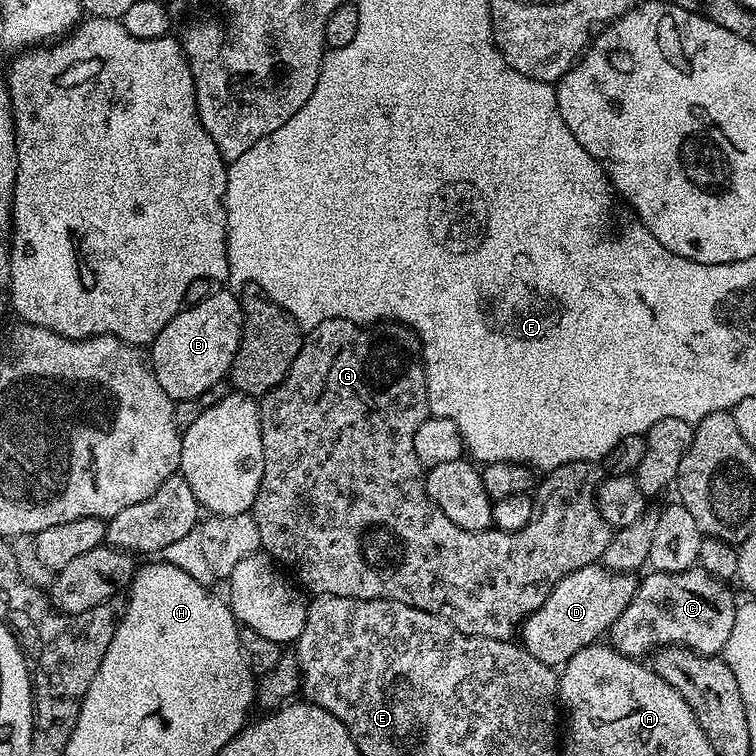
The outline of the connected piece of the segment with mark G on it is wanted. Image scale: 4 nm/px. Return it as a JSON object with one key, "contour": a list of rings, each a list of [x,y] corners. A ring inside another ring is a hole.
{"contour":[[[334,318],[307,329],[304,344],[300,347],[298,358],[294,358],[287,378],[277,388],[265,394],[259,401],[259,406],[264,469],[260,489],[252,503],[251,514],[254,522],[258,522],[260,547],[277,565],[283,566],[289,573],[296,572],[295,579],[316,596],[406,602],[406,606],[414,606],[418,610],[426,610],[430,614],[442,617],[458,630],[462,630],[462,634],[495,640],[512,640],[525,618],[534,614],[534,610],[538,610],[538,606],[542,606],[546,598],[550,598],[550,590],[554,590],[554,586],[558,586],[558,582],[562,582],[566,574],[574,574],[574,570],[582,570],[582,566],[597,563],[603,557],[606,546],[610,546],[614,530],[606,522],[606,518],[602,518],[600,507],[596,504],[596,490],[602,479],[602,468],[595,460],[563,464],[555,468],[551,474],[545,475],[534,489],[530,522],[526,522],[526,526],[522,526],[522,530],[517,532],[462,530],[462,526],[454,526],[454,522],[450,522],[450,518],[446,518],[446,514],[438,510],[436,503],[426,494],[424,485],[426,469],[418,462],[414,446],[418,426],[422,426],[422,422],[426,422],[430,415],[428,380],[424,376],[420,340],[415,332],[404,324],[380,322],[375,326],[361,326],[349,320]]]}

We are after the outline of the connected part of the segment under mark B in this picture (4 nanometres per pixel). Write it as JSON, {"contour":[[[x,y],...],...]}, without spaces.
{"contour":[[[235,291],[212,292],[201,298],[197,304],[189,303],[179,314],[170,318],[166,326],[152,339],[150,363],[158,386],[166,390],[173,402],[196,400],[206,390],[217,387],[220,379],[227,377],[232,370],[234,354],[242,338],[242,310],[240,297]]]}

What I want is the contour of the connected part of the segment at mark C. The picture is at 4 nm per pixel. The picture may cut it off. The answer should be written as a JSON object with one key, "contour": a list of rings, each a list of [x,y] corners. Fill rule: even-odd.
{"contour":[[[693,566],[685,572],[658,572],[649,571],[645,580],[641,579],[636,586],[634,598],[618,614],[618,622],[610,629],[611,647],[623,656],[644,658],[655,653],[661,648],[689,648],[700,652],[703,656],[715,656],[723,653],[726,646],[726,638],[730,638],[730,630],[734,630],[734,618],[738,600],[732,597],[732,592],[723,580],[715,580],[709,572],[702,567]]]}

